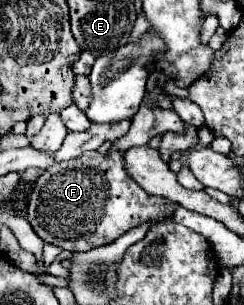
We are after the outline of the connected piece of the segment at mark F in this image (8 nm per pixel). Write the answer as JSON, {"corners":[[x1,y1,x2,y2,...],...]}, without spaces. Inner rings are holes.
{"corners":[[87,151,77,159,51,165,35,181,27,221,33,231,45,241,67,251,89,251,105,245,147,221,161,221,173,215,173,203,161,197,147,195,123,167,123,153,111,151,109,155]]}

